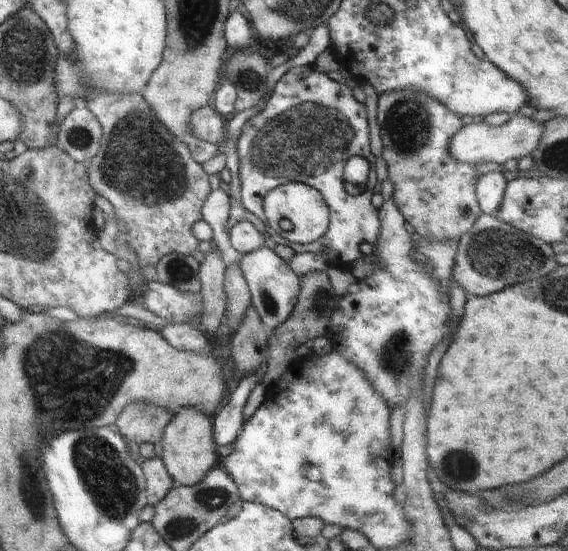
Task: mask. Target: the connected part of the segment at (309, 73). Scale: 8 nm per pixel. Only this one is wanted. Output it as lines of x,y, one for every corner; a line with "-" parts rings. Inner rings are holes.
304,65
291,67
275,84
267,104
260,113
251,117
241,129
237,142
237,156
239,158
239,172
241,180
241,202
245,210
265,221
262,207
265,195
279,185
295,181
305,183
316,188
325,199
330,210
330,223
323,236
307,245
290,243
288,246
299,253
317,253
326,255
328,266
351,267
367,251
379,252
380,216
378,210
371,205
371,197
375,194
373,189
377,184
375,173
376,157
369,147
369,125
365,105
353,97
352,89
327,76
315,66
-
352,156
362,156
369,163
370,173
366,182
365,191
357,196
350,196
345,192
343,166

